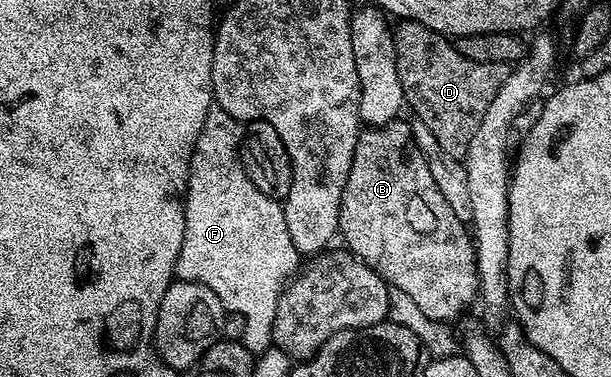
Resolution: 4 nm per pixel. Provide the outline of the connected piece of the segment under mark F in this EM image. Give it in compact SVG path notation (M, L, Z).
M208 121L197 137L191 154L191 167L187 171L183 205L185 233L181 253L175 262L175 275L182 282L200 283L213 289L230 314L243 318L241 342L251 352L262 353L272 346L271 326L279 304L279 292L292 272L300 266L301 255L288 239L282 206L274 198L261 194L249 181L239 160L240 142L240 136L235 136L233 128L215 121Z

